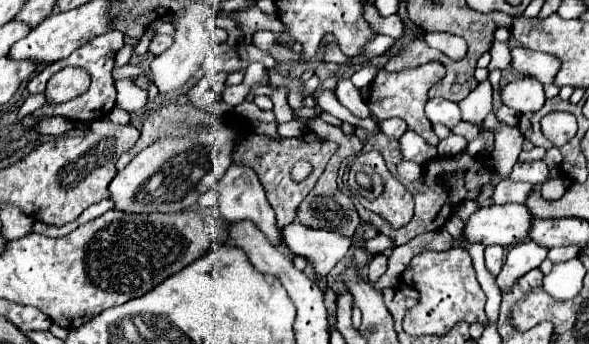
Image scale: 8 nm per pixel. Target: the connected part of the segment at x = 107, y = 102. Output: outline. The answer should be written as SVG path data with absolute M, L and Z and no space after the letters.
M108 31L108 33L104 33L104 35L94 37L88 45L76 49L68 59L56 61L56 63L48 65L46 69L42 69L42 71L28 83L28 91L30 91L30 93L44 93L48 79L50 79L56 71L60 71L60 69L64 69L64 67L80 67L80 69L84 69L84 71L92 77L92 83L90 83L90 89L88 89L84 95L80 95L80 97L76 97L76 99L72 99L72 101L68 101L68 103L62 103L60 107L52 107L52 105L46 103L46 105L40 107L38 111L34 111L34 115L38 115L40 119L42 119L42 117L48 117L48 115L60 115L60 117L72 119L74 123L78 123L78 121L80 121L80 123L88 123L88 121L96 121L96 119L106 117L106 115L114 109L114 105L116 105L116 81L112 79L112 67L114 67L114 53L116 53L120 47L124 47L124 35L120 35L120 31Z

